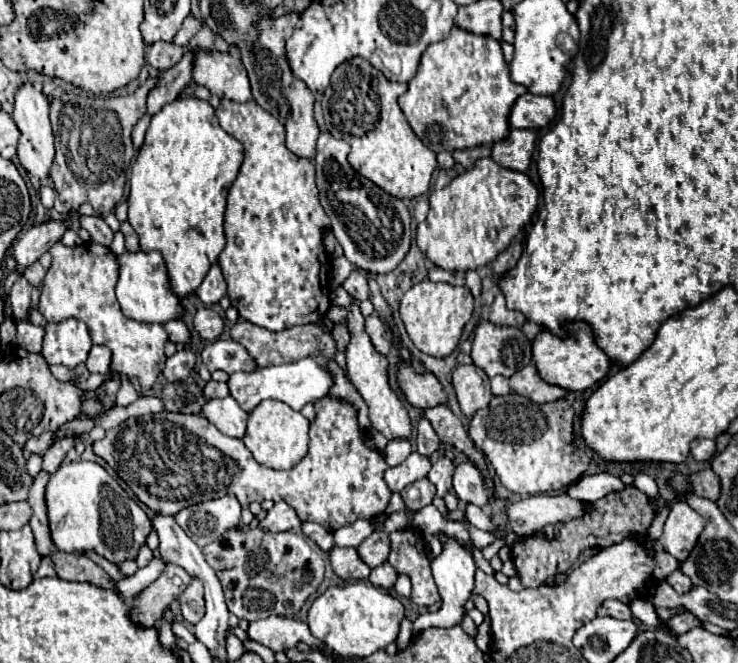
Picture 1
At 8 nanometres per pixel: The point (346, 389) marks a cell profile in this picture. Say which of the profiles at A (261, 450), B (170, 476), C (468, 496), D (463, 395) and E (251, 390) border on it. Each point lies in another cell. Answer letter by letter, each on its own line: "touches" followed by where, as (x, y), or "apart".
A: apart
B: touches (353, 408)
C: apart
D: apart
E: touches (332, 384)

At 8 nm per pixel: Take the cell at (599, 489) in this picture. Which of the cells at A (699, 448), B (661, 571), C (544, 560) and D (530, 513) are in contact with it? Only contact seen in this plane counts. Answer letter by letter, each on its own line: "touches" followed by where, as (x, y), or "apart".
A: apart
B: apart
C: touches (607, 494)
D: touches (578, 498)

